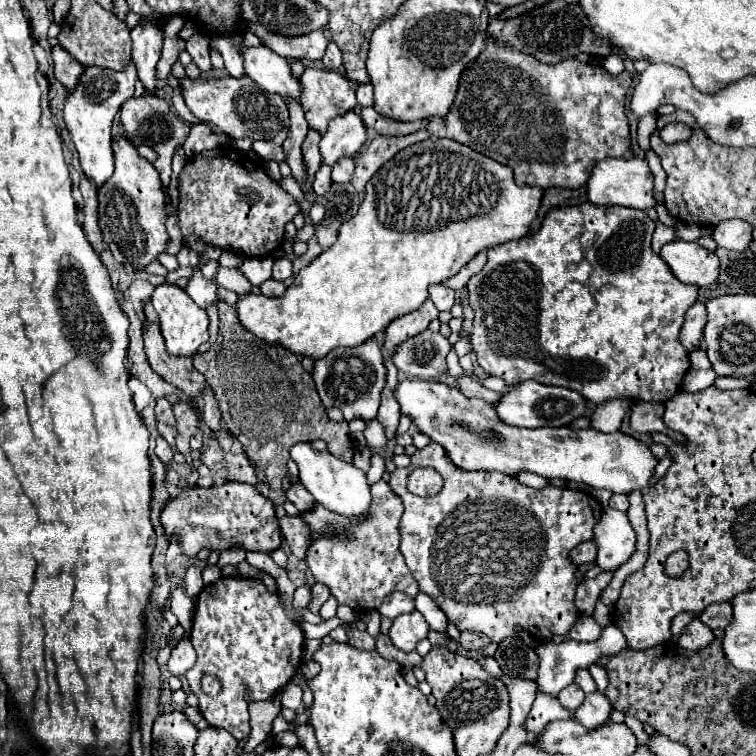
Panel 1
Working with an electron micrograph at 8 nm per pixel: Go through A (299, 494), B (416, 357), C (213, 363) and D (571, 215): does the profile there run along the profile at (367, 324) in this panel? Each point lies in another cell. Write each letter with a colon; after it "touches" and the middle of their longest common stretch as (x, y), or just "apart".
A: apart
B: apart
C: touches (260, 338)
D: touches (507, 240)

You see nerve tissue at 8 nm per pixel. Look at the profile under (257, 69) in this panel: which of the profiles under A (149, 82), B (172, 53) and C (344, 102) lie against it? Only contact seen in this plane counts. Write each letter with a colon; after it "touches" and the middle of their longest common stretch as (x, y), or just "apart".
A: apart
B: apart
C: touches (302, 89)

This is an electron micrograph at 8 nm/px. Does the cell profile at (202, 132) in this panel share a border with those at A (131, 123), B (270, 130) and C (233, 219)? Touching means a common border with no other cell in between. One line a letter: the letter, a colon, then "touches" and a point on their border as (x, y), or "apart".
A: touches (187, 135)
B: touches (229, 136)
C: touches (208, 150)

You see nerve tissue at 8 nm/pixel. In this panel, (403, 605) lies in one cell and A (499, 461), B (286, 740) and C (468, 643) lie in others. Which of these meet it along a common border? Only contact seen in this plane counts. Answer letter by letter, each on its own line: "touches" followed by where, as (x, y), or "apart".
A: apart
B: apart
C: apart

